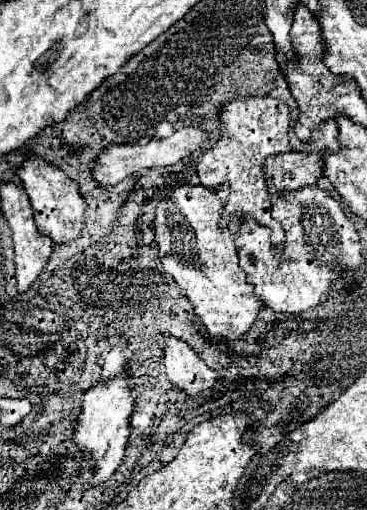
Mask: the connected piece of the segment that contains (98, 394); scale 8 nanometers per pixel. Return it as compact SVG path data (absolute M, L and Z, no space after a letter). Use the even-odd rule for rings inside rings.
M127 375L115 377L105 383L97 383L83 395L81 415L71 437L71 441L79 447L79 451L87 453L95 461L93 477L83 485L83 491L105 483L119 467L129 437L131 411L133 411L133 395L131 395L131 385L127 383Z

